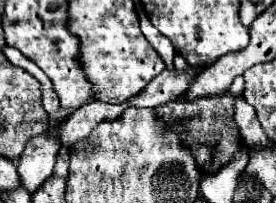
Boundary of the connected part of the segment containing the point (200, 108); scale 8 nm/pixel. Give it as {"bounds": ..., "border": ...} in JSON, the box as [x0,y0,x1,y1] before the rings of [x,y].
{"bounds":[156,77,244,173],"border":[[[236,77],[224,97],[196,99],[196,101],[188,101],[188,103],[166,103],[166,105],[156,107],[156,113],[160,115],[160,119],[164,123],[174,123],[174,125],[180,125],[182,129],[186,129],[186,135],[182,135],[182,139],[192,149],[192,155],[204,173],[214,173],[222,165],[226,165],[238,151],[238,145],[242,143],[240,131],[232,119],[232,115],[234,115],[232,95],[242,95],[242,91],[244,91],[244,79]]]}

